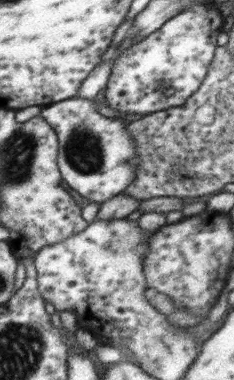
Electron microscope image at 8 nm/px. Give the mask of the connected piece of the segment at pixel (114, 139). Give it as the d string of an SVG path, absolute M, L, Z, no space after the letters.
M82 96L61 100L52 105L46 105L41 110L40 116L56 131L59 140L58 170L62 180L74 189L80 196L90 199L91 202L103 203L117 195L136 180L136 155L135 139L127 132L128 119L124 117L106 117L95 110L96 103Z

